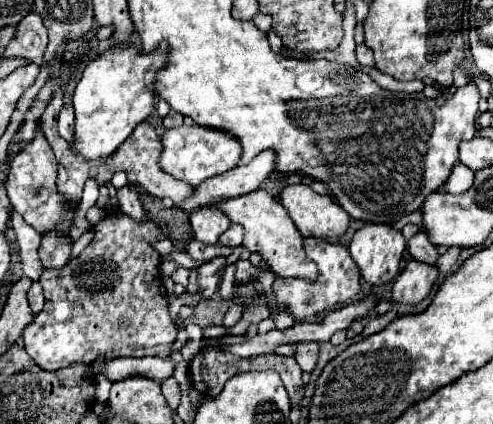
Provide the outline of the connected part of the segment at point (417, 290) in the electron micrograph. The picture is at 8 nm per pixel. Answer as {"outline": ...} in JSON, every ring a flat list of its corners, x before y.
{"outline":[[411,260,393,284,393,302,421,302,429,294,437,274,435,264]]}

